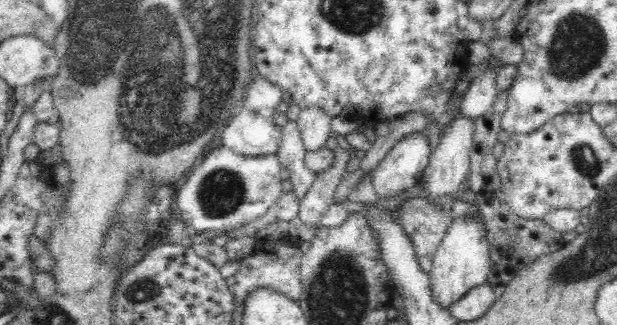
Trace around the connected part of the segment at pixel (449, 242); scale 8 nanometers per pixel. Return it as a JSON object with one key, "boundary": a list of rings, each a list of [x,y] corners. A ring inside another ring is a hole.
{"boundary":[[[469,212],[454,219],[446,234],[436,247],[432,268],[429,271],[431,290],[439,304],[448,308],[453,301],[463,296],[469,288],[487,279],[491,267],[490,245],[487,228],[482,216]]]}

